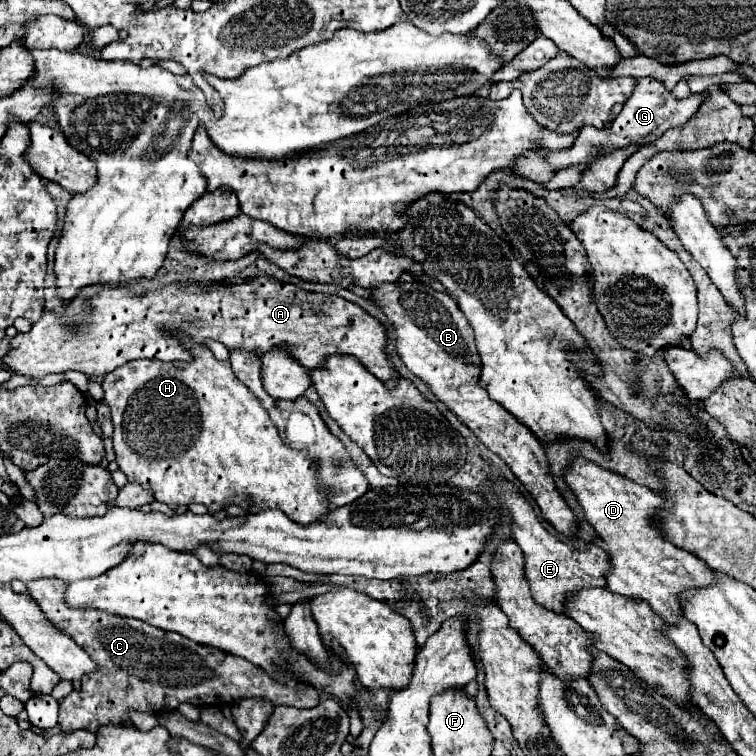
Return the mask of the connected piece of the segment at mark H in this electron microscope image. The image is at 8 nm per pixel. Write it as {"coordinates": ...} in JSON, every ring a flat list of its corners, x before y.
{"coordinates":[[182,334,180,338,192,352,192,362,134,360,104,376,102,388,114,422,116,462,128,480,150,488,154,500,164,502,172,510,196,502,204,504,210,512,218,512,236,504,246,512,278,508,302,526,326,520,332,504,328,492,320,486,316,462,310,460,308,452,292,450,284,444,270,414,234,376,230,362,218,362,206,346,196,346]]}

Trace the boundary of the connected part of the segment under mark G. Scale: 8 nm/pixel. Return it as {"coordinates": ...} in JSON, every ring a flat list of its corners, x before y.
{"coordinates":[[640,78,632,96,626,100,622,112,614,118,610,128,594,128,594,126,584,126,580,128,578,138,574,140,572,148,568,150,560,150,560,152,550,152,550,164,552,168,568,168,568,166,576,166,576,164,584,164,594,152,606,154,614,148,622,148,622,146,642,146,642,144,650,144,654,140,658,140,668,128,672,126,682,126,686,124,694,112,698,112,698,108,702,106,702,102,710,96,708,90,700,92,700,94,690,94,688,98,674,98,672,92,664,86,664,82,656,80,656,78]]}

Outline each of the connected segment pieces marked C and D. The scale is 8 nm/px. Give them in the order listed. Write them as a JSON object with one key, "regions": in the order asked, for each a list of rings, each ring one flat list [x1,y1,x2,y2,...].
{"regions":[[[36,580,26,584,26,588,46,618,68,636,74,636,76,644,100,666,92,676,82,678,80,692,74,690,60,700,58,726,62,732,76,732,80,728,98,732,102,726,128,722,130,712,160,716,162,712,176,710,182,702,194,706,222,706,242,698,276,702,276,680,234,654,196,644,176,632,160,630,134,618,70,608,60,600,60,592,66,590,62,580]],[[572,458,562,476,610,556,610,568,606,572,608,590,648,602,650,608,666,622,678,620,682,616,678,592,710,584,712,576,710,568,702,560,674,546,652,528,650,516,662,508,662,498,650,492,650,488,610,472,588,458]]]}

